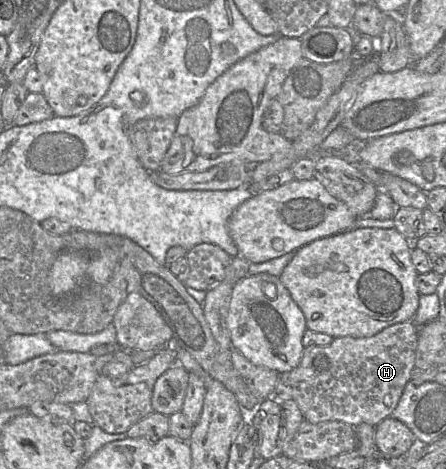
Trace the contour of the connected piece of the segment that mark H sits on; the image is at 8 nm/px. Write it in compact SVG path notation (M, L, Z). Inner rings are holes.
M404 321L384 328L370 337L337 337L327 346L304 348L299 364L280 374L271 397L289 398L296 402L304 420L316 424L341 421L355 427L361 423L376 426L396 408L415 364L418 329L413 321Z

